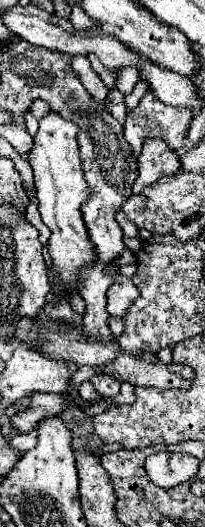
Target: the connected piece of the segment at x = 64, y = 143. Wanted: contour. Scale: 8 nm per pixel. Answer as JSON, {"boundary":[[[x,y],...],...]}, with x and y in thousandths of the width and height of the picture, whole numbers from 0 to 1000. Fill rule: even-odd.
{"boundary":[[[249,213],[190,231],[190,250],[171,254],[171,281],[132,296],[171,330],[190,406],[210,421],[249,433],[249,452],[229,463],[249,486],[239,516],[278,528],[278,543],[298,550],[366,550],[385,509],[463,497],[463,471],[424,448],[424,433],[385,398],[405,380],[424,380],[434,372],[434,357],[395,323],[376,250],[385,247],[356,231],[307,228],[288,216]]]}

